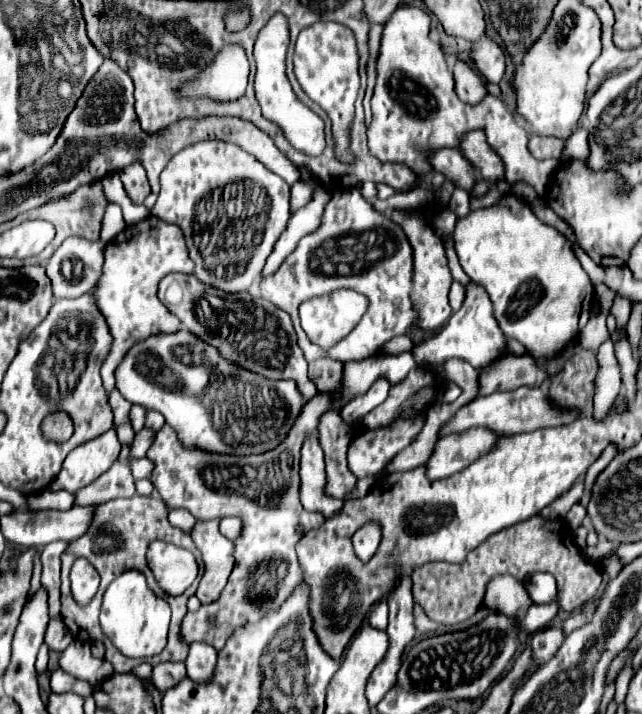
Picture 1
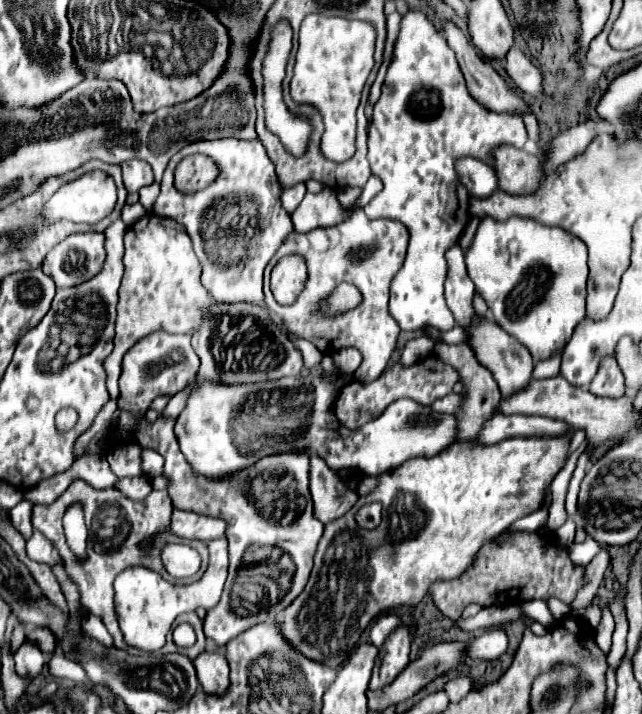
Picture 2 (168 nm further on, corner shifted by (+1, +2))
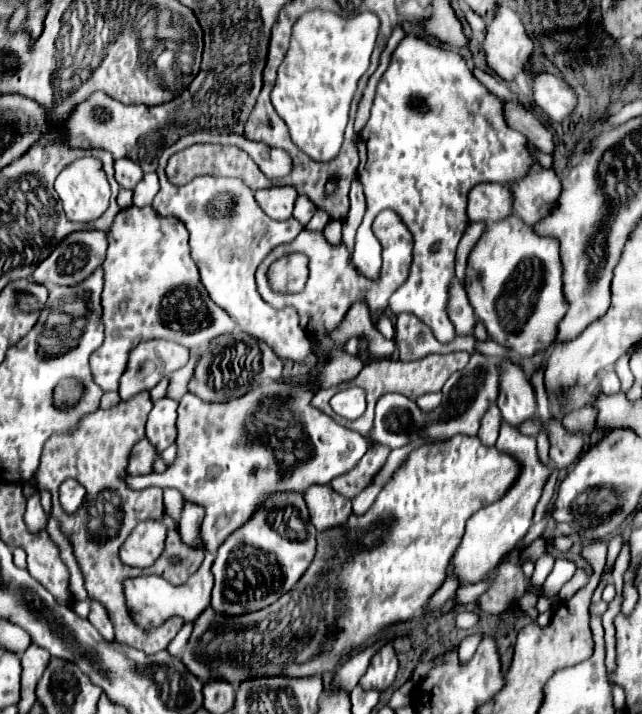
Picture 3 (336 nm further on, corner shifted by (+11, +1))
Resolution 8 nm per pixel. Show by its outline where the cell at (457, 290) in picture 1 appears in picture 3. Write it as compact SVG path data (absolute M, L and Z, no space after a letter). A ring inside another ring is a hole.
M458 277L452 279L452 287L448 291L448 317L452 319L458 335L468 335L474 329L474 323L476 323L474 311L468 303L466 291L458 281Z

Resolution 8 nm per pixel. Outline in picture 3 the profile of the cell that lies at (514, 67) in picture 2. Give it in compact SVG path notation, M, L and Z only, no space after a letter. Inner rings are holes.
M548 71L532 73L532 99L552 121L562 121L576 107L574 89Z

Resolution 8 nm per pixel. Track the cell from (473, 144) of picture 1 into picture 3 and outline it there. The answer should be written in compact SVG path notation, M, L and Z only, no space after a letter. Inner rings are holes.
M542 165L532 167L524 179L516 179L516 183L506 187L512 191L514 213L520 215L528 225L534 225L550 211L562 189L556 173L552 169L544 169Z

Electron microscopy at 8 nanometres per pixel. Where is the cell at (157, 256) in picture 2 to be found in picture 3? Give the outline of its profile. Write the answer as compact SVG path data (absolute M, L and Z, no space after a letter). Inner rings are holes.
M152 207L122 209L108 234L104 261L104 345L90 357L94 383L102 391L118 391L130 349L148 339L176 341L188 349L202 347L218 335L232 333L234 321L220 309L200 283L190 257L188 231L176 217L160 217ZM174 295L174 303L170 297Z

